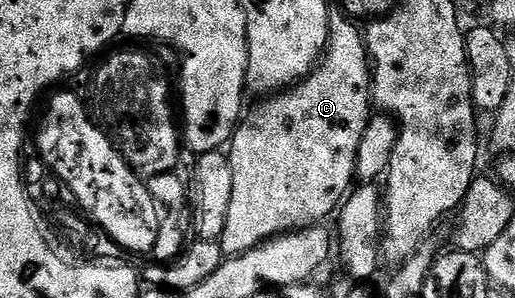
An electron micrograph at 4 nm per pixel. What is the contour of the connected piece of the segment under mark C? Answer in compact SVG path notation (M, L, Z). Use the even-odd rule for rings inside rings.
M347 17L339 18L329 18L328 49L316 70L295 87L261 98L260 104L241 118L232 135L226 154L234 173L234 193L230 213L226 213L226 229L218 240L225 256L241 255L277 235L319 224L343 204L353 186L358 145L374 114L372 69L360 28Z

